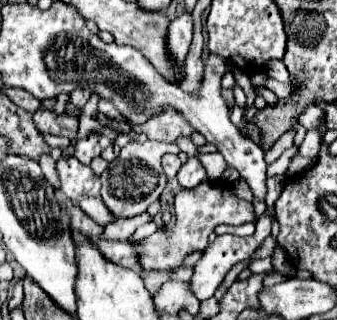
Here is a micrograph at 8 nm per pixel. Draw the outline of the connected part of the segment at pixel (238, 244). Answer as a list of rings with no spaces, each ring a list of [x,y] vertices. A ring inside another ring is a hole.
[[[269,210],[265,212],[259,220],[257,220],[257,230],[251,238],[239,238],[239,236],[233,236],[233,234],[223,234],[223,236],[217,236],[215,242],[211,242],[205,252],[203,252],[203,258],[195,264],[195,274],[193,278],[189,280],[189,290],[193,292],[193,296],[203,302],[207,298],[211,298],[215,294],[215,290],[221,286],[221,282],[225,280],[227,272],[237,264],[237,262],[245,262],[245,260],[251,260],[253,254],[257,252],[257,248],[263,244],[263,240],[271,234],[271,224],[273,224],[273,218],[275,214]]]

